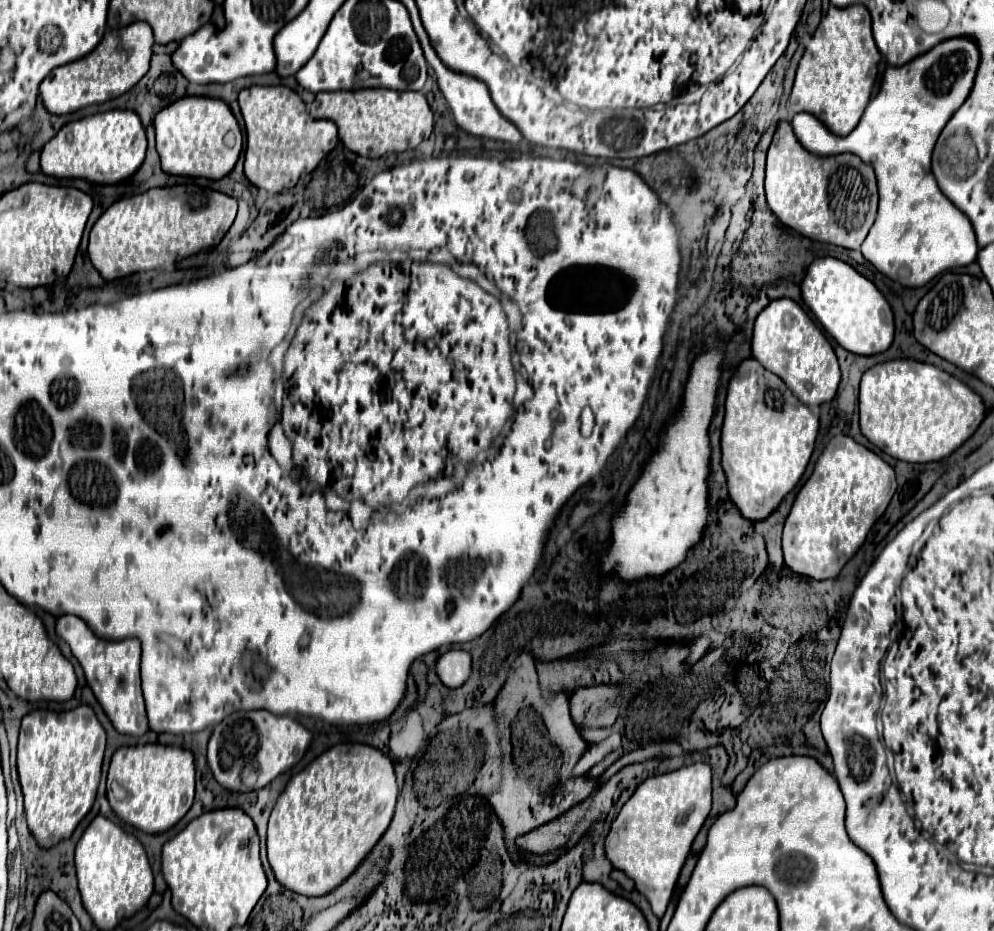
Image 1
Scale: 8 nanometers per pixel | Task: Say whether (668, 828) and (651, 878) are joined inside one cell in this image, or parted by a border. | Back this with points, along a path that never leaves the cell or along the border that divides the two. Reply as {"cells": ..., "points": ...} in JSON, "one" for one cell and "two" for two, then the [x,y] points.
{"cells":"one","points":[[663,844],[655,870]]}

